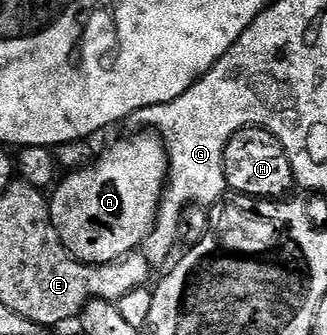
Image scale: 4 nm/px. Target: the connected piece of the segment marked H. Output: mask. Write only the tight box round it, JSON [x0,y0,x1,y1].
[224,126,294,200]

